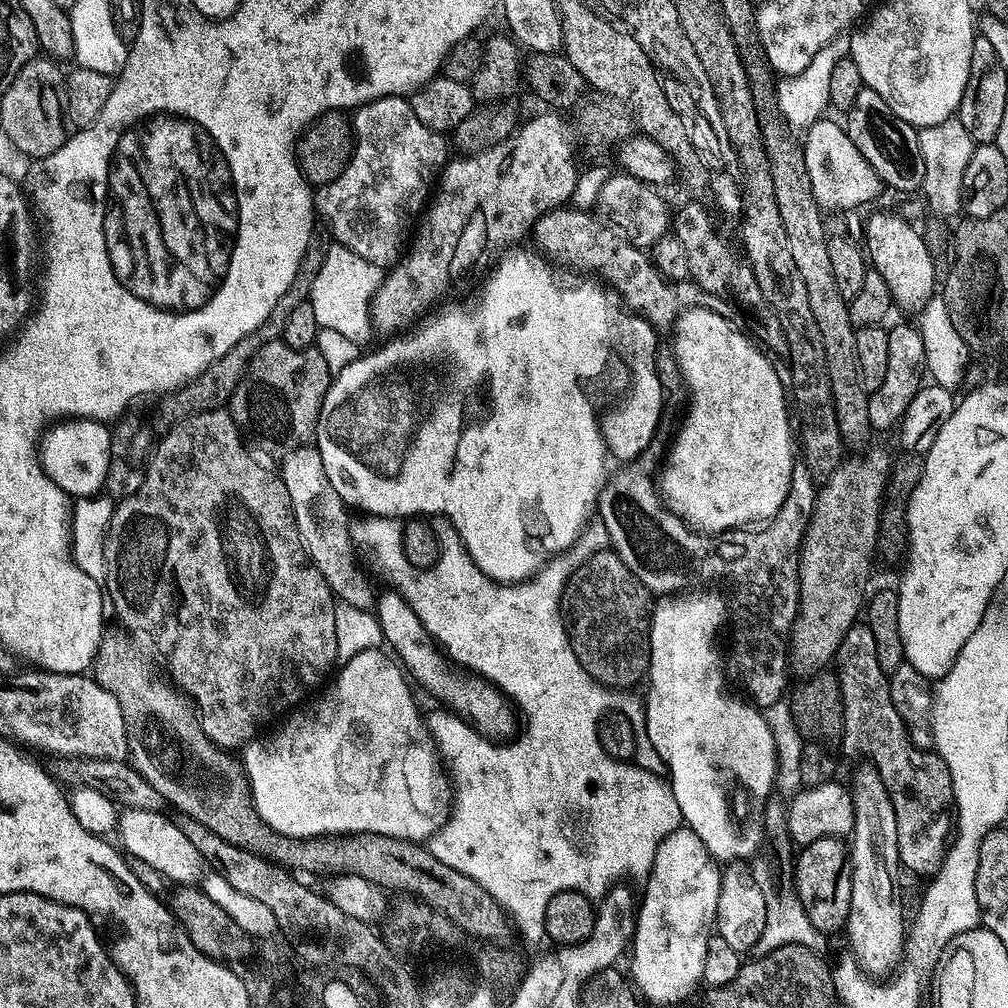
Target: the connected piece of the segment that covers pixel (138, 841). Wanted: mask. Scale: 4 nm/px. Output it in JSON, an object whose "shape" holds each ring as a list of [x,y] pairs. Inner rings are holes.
{"shape":[[[125,811],[118,820],[118,837],[120,836],[121,842],[124,843],[123,851],[128,856],[142,858],[142,862],[154,866],[154,870],[158,870],[160,877],[165,881],[173,880],[171,882],[173,885],[199,885],[206,872],[202,854],[198,854],[198,850],[194,850],[190,838],[186,838],[186,834],[182,834],[182,830],[178,830],[178,826],[171,818],[164,815],[163,811]]]}

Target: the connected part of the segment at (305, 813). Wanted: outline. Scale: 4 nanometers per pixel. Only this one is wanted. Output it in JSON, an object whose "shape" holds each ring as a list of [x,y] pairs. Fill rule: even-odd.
{"shape":[[[380,648],[363,650],[362,653],[356,654],[354,658],[350,658],[349,661],[342,664],[335,676],[331,681],[332,688],[325,687],[319,693],[321,696],[313,704],[305,703],[303,706],[297,707],[283,721],[285,724],[273,736],[266,737],[267,735],[265,735],[263,738],[253,740],[251,744],[244,745],[242,763],[244,772],[248,776],[248,782],[252,785],[252,800],[256,805],[256,812],[276,832],[293,836],[299,840],[329,834],[355,834],[357,832],[369,832],[375,836],[389,836],[399,840],[415,840],[417,842],[431,840],[433,833],[448,820],[448,813],[452,810],[453,795],[449,777],[446,775],[446,769],[437,753],[436,744],[432,741],[432,735],[428,732],[425,717],[422,712],[420,716],[420,708],[416,705],[411,690],[408,689],[409,677],[403,667],[387,651]]]}

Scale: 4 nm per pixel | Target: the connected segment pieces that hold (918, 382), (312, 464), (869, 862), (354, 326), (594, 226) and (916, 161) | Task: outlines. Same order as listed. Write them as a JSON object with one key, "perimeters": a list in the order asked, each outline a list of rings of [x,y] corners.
{"perimeters":[[[[915,323],[896,324],[888,328],[889,361],[886,362],[886,378],[871,389],[869,395],[870,426],[877,433],[888,432],[897,427],[906,410],[910,410],[910,402],[914,402],[914,394],[924,387],[926,373],[926,351],[922,334]]],[[[305,446],[287,453],[283,460],[284,465],[278,468],[278,475],[284,481],[292,499],[296,528],[300,531],[309,559],[319,569],[322,578],[326,578],[333,596],[347,606],[371,609],[374,604],[374,591],[372,592],[367,578],[360,573],[352,558],[354,545],[350,533],[350,509],[338,494],[338,490],[330,486],[330,478],[326,478],[319,450],[315,446]]],[[[869,766],[857,772],[856,786],[852,788],[852,805],[855,826],[849,847],[851,908],[844,930],[848,932],[849,949],[861,969],[871,977],[884,978],[882,976],[892,974],[903,960],[906,920],[904,924],[904,910],[896,900],[894,882],[896,872],[902,866],[897,850],[897,819],[889,792],[875,767]]],[[[333,243],[331,247],[328,253],[323,253],[318,274],[312,280],[310,303],[314,310],[314,318],[320,323],[321,329],[329,328],[330,331],[337,332],[344,340],[368,340],[372,332],[374,333],[372,299],[376,297],[380,283],[384,281],[385,269],[366,262],[366,258],[358,258],[358,254],[354,254],[354,250],[346,246]]],[[[565,206],[542,214],[542,218],[538,218],[531,230],[530,240],[537,244],[535,247],[553,265],[565,264],[568,268],[601,276],[596,278],[620,297],[628,311],[643,316],[651,323],[657,333],[671,333],[683,309],[706,306],[706,298],[702,298],[704,291],[698,285],[691,282],[669,282],[657,270],[645,249],[636,248],[625,236],[591,211]]],[[[863,88],[858,98],[854,98],[854,106],[846,113],[846,127],[850,142],[858,146],[862,158],[870,162],[887,187],[889,184],[900,192],[916,193],[923,189],[924,159],[919,131],[910,122],[898,118],[898,114],[886,106],[882,94],[874,94],[874,90]]]]}

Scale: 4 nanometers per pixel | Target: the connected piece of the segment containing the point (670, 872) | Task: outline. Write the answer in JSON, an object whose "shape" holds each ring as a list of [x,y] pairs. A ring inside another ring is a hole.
{"shape":[[[687,826],[675,828],[658,846],[630,941],[630,976],[645,1001],[680,1004],[695,990],[696,983],[703,981],[708,941],[714,935],[721,873],[716,857]]]}

